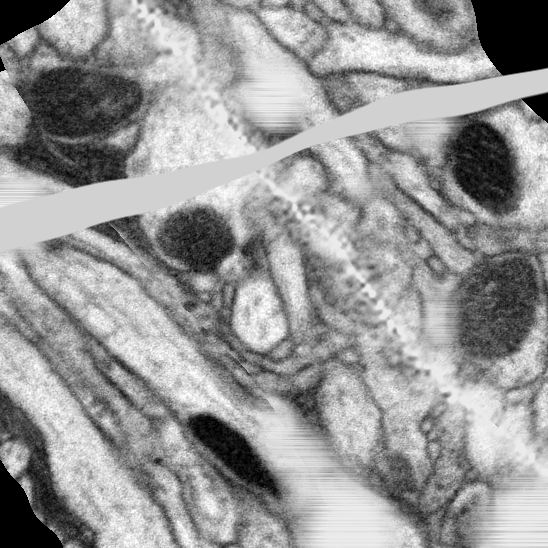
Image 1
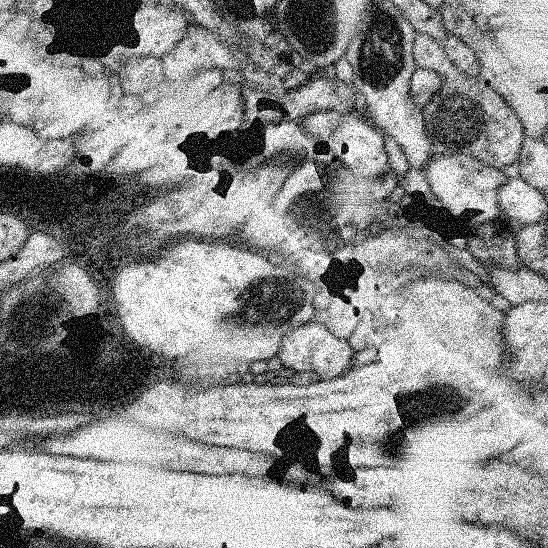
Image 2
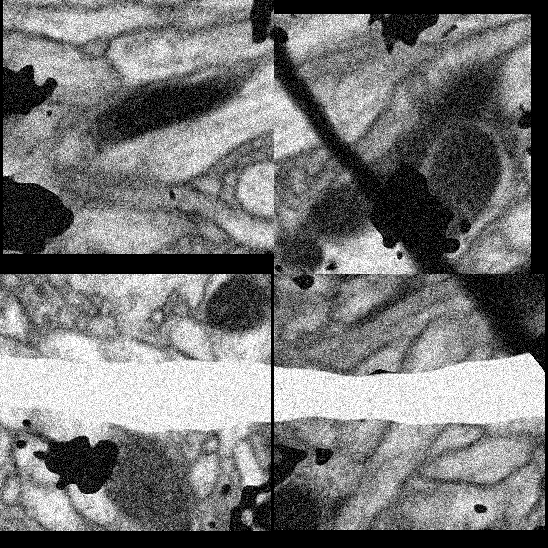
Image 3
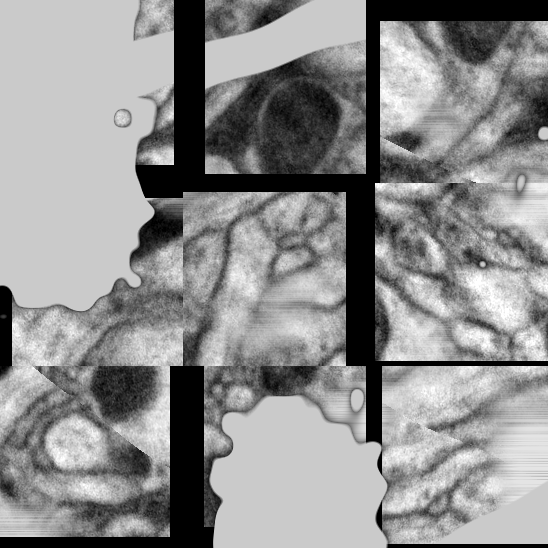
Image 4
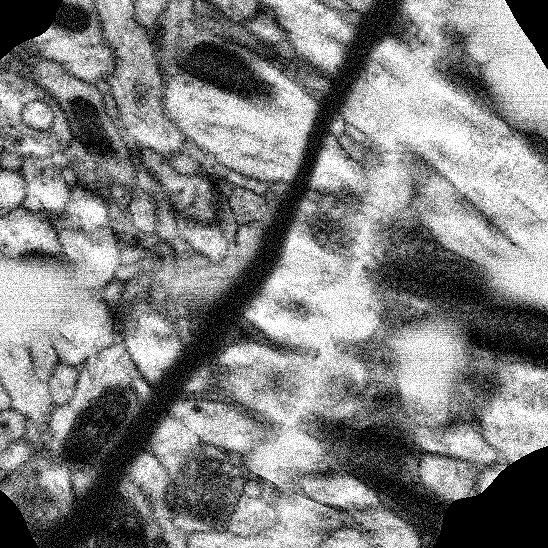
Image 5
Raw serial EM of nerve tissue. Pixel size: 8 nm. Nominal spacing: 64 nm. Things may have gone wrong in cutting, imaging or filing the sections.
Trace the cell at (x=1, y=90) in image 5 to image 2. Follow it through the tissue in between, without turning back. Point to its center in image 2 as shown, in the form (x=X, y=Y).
(x=538, y=242)

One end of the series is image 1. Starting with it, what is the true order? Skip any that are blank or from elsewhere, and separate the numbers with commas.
1, 4, 3, 2, 5

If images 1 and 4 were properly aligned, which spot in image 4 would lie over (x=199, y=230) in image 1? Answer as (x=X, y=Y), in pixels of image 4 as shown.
(x=135, y=387)

